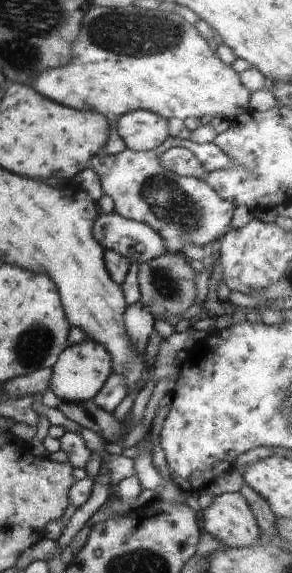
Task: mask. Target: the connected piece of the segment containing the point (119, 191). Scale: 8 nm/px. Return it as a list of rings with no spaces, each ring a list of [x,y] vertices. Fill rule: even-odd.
[[[169,136],[154,150],[123,148],[115,155],[108,154],[106,149],[100,150],[90,158],[88,167],[99,176],[102,192],[114,202],[116,213],[148,224],[166,242],[168,253],[182,253],[182,248],[188,244],[205,248],[205,245],[220,239],[231,228],[235,206],[228,200],[222,200],[205,180],[183,177],[162,168],[160,156],[173,146],[189,148],[208,171],[234,166],[234,160],[230,160],[213,142],[199,144],[190,139]]]

